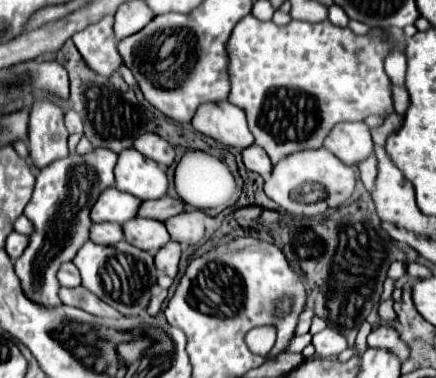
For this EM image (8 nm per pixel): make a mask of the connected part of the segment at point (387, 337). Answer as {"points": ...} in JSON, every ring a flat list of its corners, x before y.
{"points":[[385,322,371,330,371,334,367,336,367,344,375,346,375,348,379,346,379,348,389,348,389,350,399,350,401,360,405,360,407,354,409,354,405,342,399,338,399,334,393,328,393,324,385,324]]}

